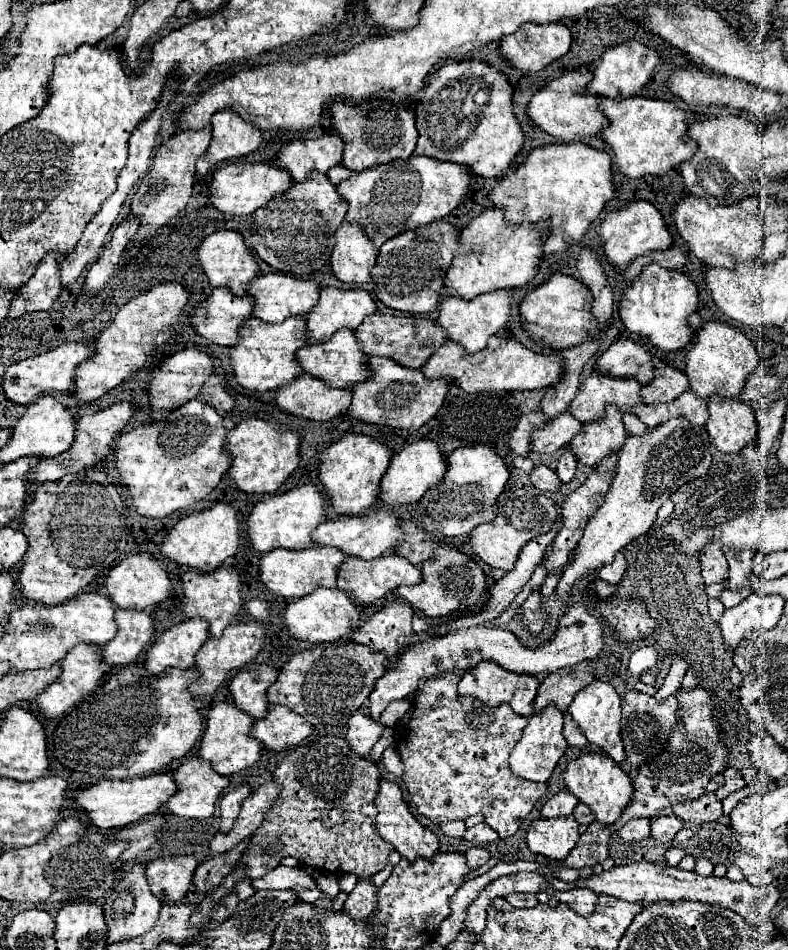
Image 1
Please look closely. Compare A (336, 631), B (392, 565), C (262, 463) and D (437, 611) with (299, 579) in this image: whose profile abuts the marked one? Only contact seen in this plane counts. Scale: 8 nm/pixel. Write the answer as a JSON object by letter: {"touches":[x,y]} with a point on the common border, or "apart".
{"A":{"touches":[312,591]},"B":{"touches":[336,570]},"C":"apart","D":"apart"}

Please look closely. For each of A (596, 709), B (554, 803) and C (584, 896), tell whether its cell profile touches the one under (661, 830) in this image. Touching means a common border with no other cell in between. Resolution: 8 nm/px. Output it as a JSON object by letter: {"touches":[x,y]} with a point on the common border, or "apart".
{"A":"apart","B":"apart","C":"apart"}

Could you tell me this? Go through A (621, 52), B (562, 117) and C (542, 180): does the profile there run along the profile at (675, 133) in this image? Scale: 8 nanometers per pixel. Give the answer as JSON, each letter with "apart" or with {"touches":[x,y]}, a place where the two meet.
{"A":{"touches":[617,100]},"B":{"touches":[603,115]},"C":{"touches":[612,164]}}

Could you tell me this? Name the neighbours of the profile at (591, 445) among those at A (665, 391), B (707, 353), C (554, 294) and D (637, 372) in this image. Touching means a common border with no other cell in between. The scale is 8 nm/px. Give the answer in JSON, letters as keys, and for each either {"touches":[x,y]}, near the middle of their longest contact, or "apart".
{"A":"apart","B":"apart","C":"apart","D":"apart"}

